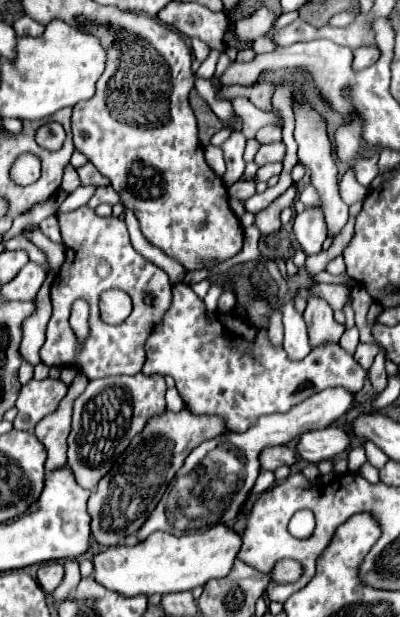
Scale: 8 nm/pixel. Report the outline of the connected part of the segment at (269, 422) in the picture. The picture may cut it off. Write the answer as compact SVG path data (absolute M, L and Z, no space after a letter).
M325 389L321 393L315 393L313 397L309 397L307 401L295 405L295 409L289 409L287 413L275 413L275 415L263 415L259 417L257 425L249 427L247 431L243 433L225 433L219 437L219 441L227 443L231 447L231 439L235 439L235 447L237 447L237 457L241 457L241 453L247 455L247 471L253 467L253 485L255 485L255 479L259 475L259 453L265 449L265 447L275 447L275 445L287 445L289 441L293 441L295 437L301 437L303 433L307 431L315 431L315 429L323 429L323 427L329 427L333 421L337 421L351 405L353 405L355 397L345 391L345 389Z

